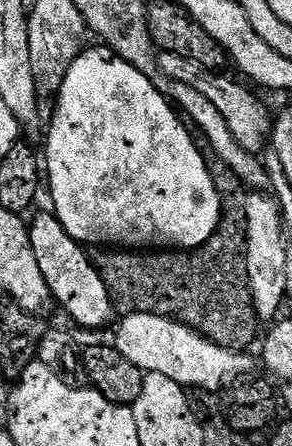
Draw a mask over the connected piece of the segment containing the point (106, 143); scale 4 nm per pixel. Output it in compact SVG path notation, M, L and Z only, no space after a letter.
M84 52L77 56L77 60L73 60L73 64L69 68L69 72L65 76L65 80L61 84L57 97L54 99L55 102L55 115L51 118L51 127L47 130L47 158L45 154L45 182L51 185L51 202L53 207L53 213L56 218L61 220L61 224L65 228L65 232L69 232L69 236L73 236L73 240L86 244L91 248L126 248L132 252L190 252L196 250L199 246L204 246L205 243L214 239L217 231L220 229L219 226L219 213L222 212L223 206L219 203L219 190L220 187L215 181L209 176L209 168L205 164L205 160L201 156L201 152L193 144L191 139L191 131L185 125L183 127L184 119L177 113L174 105L168 104L166 101L161 100L158 85L153 84L150 77L144 76L139 70L129 68L127 63L122 60L113 60L112 55L107 52L103 54L90 54L90 52Z

